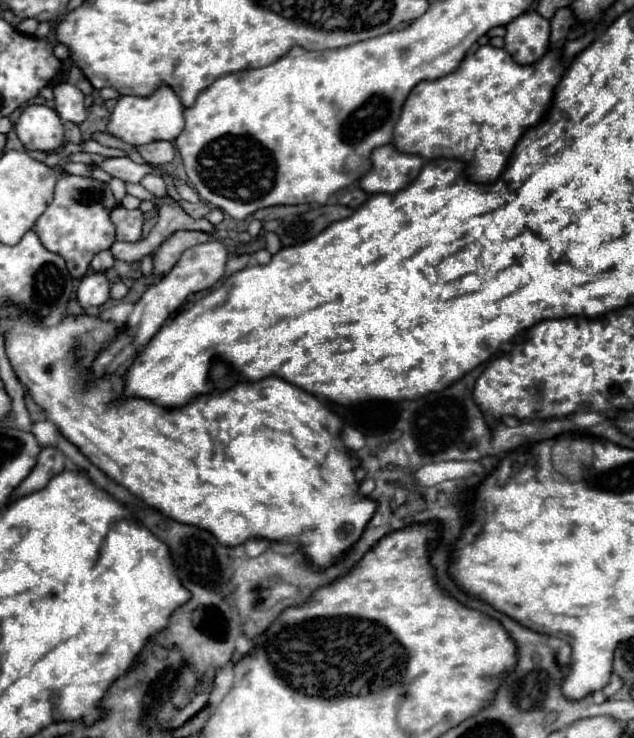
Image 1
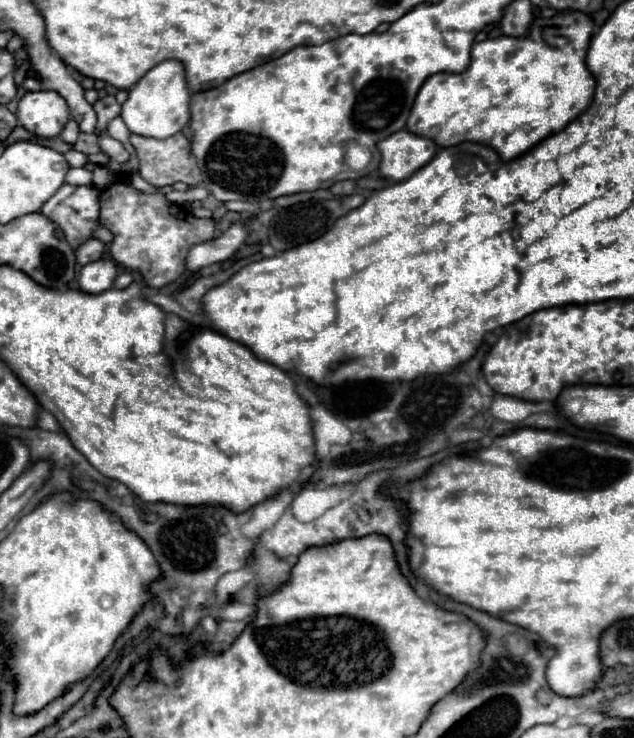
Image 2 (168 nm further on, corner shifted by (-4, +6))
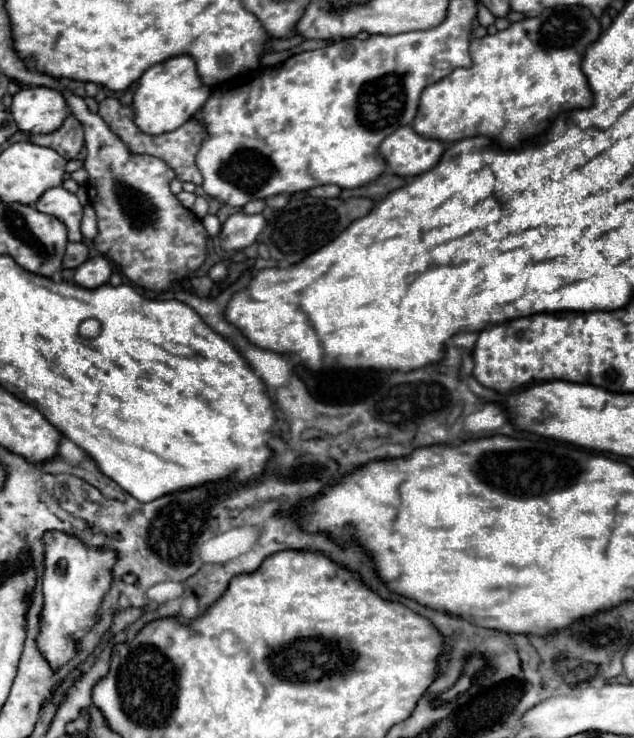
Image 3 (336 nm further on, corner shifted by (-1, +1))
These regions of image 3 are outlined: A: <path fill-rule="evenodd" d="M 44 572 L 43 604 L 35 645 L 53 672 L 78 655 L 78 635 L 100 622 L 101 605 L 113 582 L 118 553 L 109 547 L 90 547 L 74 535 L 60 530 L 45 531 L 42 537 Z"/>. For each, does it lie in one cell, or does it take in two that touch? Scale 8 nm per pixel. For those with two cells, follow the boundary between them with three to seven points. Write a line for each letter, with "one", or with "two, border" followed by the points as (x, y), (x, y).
A: one

